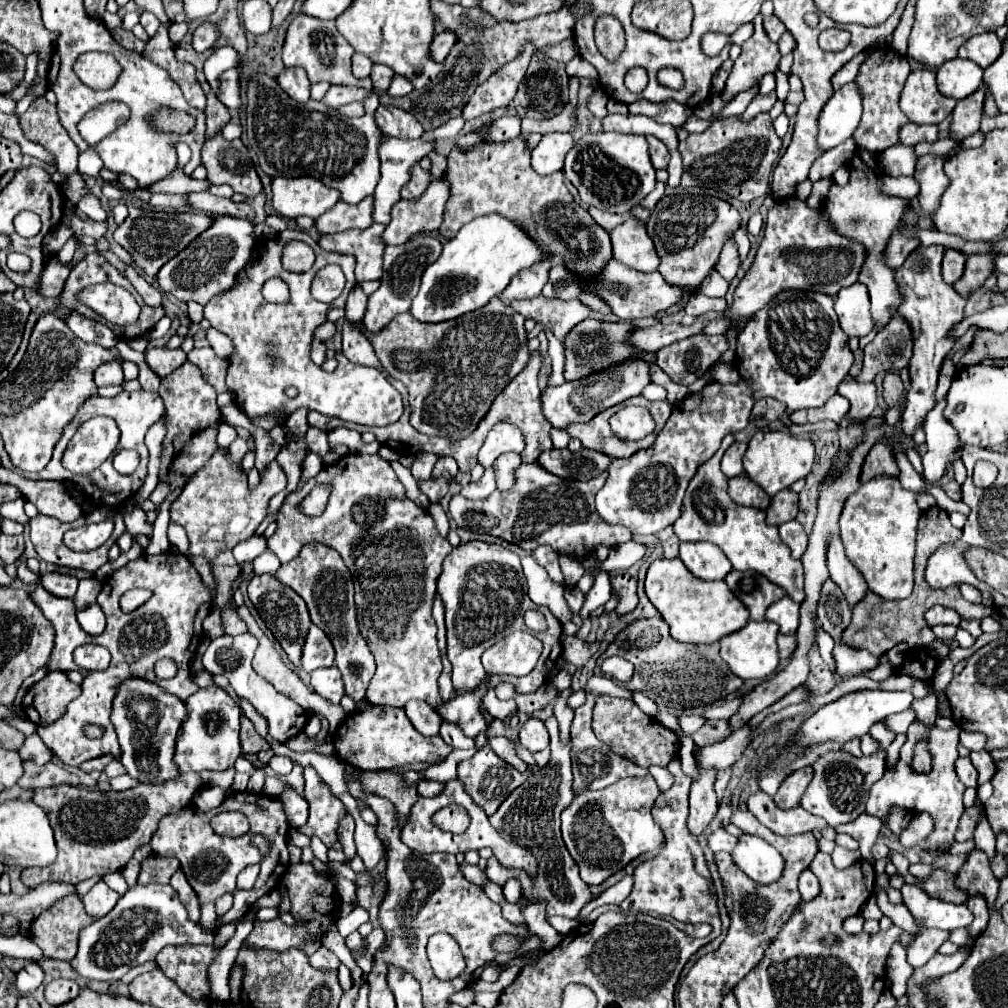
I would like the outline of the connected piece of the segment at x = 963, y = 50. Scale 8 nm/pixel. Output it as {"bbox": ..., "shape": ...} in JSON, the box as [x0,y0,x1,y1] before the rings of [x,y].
{"bbox":[958,33,1002,69],"shape":[[[982,33],[978,37],[968,39],[960,47],[958,57],[970,59],[978,63],[982,69],[986,69],[1000,57],[1000,51],[1002,51],[1002,41],[996,37],[996,33]]]}

